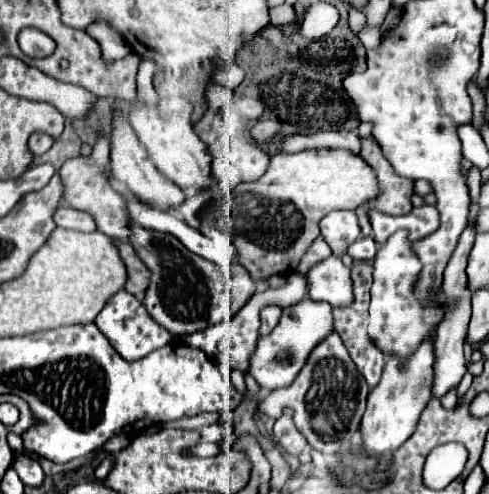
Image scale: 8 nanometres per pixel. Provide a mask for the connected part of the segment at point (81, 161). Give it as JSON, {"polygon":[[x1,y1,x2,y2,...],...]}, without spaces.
{"polygon":[[99,140,93,148,93,154,89,156,77,156,77,158,65,160,65,164,59,170,63,178,63,186,65,186,65,202,77,210,85,210,93,214,99,232,107,234,109,238,127,240,129,236,127,204,123,196,113,190,107,172,109,172,109,142,107,140]]}

